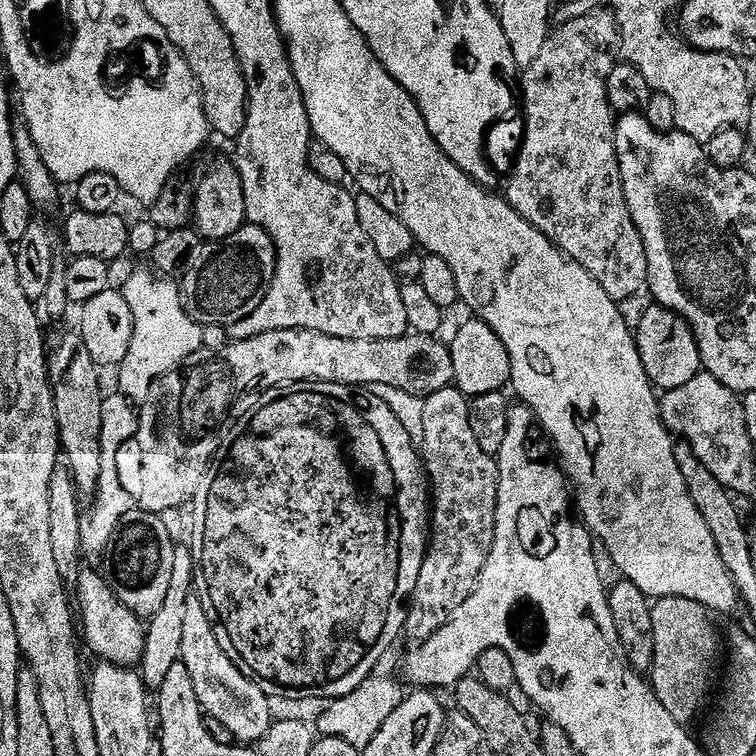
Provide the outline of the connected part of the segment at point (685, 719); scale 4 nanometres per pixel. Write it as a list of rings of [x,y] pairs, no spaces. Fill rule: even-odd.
[[[659,597],[651,605],[654,626],[654,656],[650,683],[658,702],[679,724],[692,726],[700,716],[712,683],[716,680],[716,663],[720,660],[720,632],[713,613],[690,598]]]

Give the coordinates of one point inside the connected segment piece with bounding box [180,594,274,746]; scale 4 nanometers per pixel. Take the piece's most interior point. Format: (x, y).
(224, 690)

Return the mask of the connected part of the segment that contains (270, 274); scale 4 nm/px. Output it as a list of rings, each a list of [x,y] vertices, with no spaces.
[[[245,222],[230,238],[205,243],[196,253],[196,260],[182,277],[180,294],[184,297],[184,309],[195,324],[223,324],[238,322],[258,306],[270,290],[276,273],[276,247],[256,224]]]

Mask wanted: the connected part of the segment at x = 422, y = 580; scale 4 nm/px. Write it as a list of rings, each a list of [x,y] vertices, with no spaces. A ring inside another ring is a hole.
[[[455,386],[443,388],[424,400],[422,430],[424,442],[418,451],[424,462],[424,471],[430,485],[430,547],[424,553],[422,570],[418,574],[416,591],[406,608],[406,636],[412,642],[430,638],[474,594],[482,570],[490,558],[490,550],[496,541],[496,507],[498,506],[498,482],[500,466],[497,457],[486,454],[470,430],[469,397]]]

